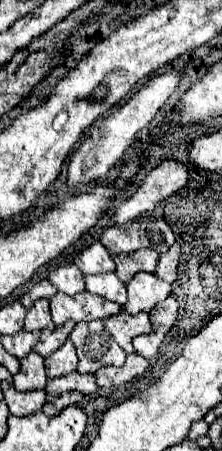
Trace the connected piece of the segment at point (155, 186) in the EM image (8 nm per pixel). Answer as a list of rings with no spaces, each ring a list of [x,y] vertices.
[[[177,158],[167,160],[161,166],[153,168],[151,174],[147,174],[143,184],[139,186],[139,190],[117,206],[113,222],[125,224],[153,210],[161,200],[169,198],[189,182],[189,172],[191,168]]]

